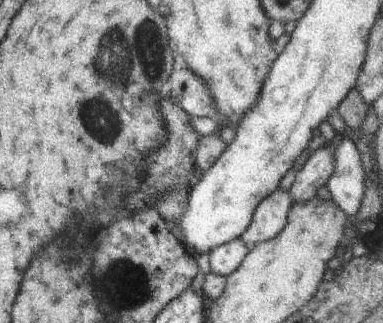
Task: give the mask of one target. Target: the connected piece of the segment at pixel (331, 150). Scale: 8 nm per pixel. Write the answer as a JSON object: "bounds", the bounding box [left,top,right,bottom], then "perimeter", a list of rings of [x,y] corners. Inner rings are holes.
{"bounds":[289,143,336,203],"perimeter":[[[328,143],[311,153],[303,162],[302,169],[295,172],[296,179],[289,190],[293,202],[302,203],[312,199],[318,187],[325,185],[330,175],[334,173],[336,165],[334,153],[336,153],[334,143]]]}

